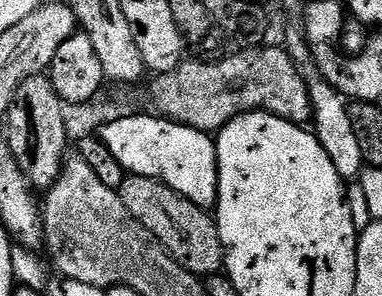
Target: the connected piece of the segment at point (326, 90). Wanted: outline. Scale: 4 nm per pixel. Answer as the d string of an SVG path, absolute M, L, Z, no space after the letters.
M300 31L287 33L283 44L290 59L297 66L297 73L304 78L305 84L309 87L309 101L313 107L312 131L323 146L323 150L327 150L327 158L331 158L331 166L335 166L342 181L356 181L366 167L366 163L363 158L363 150L359 150L359 142L355 139L355 130L351 130L351 114L346 97L325 81L325 77L317 69L317 63L309 52L309 45L303 39Z

